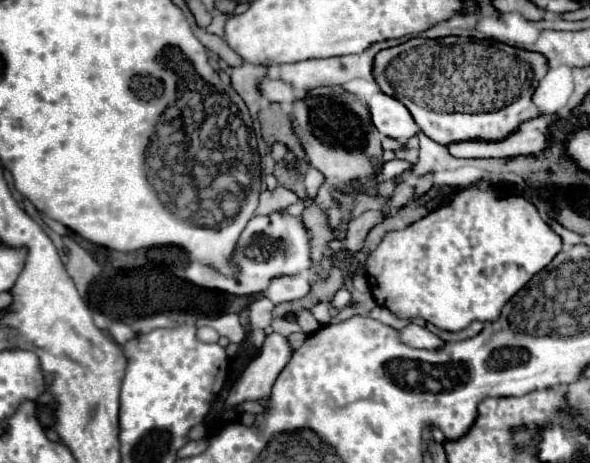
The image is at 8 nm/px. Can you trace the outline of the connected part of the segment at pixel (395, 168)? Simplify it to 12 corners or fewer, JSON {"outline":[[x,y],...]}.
{"outline":[[392,160],[378,170],[376,180],[400,176],[414,164]]}

